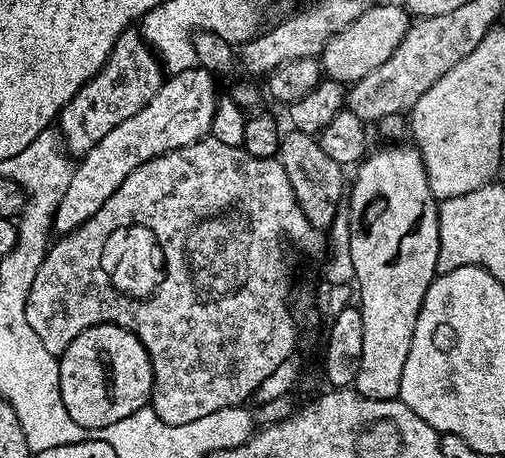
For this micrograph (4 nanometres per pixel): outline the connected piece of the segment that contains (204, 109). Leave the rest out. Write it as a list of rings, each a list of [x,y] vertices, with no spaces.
[[[182,67],[175,77],[167,76],[163,80],[160,91],[148,101],[148,103],[136,115],[129,119],[124,119],[123,123],[117,124],[112,131],[108,131],[95,147],[87,151],[75,166],[72,181],[68,191],[60,201],[60,207],[56,209],[53,217],[53,230],[57,234],[70,233],[78,229],[87,219],[91,218],[111,198],[116,188],[120,187],[124,179],[144,163],[164,155],[168,151],[176,151],[180,147],[188,147],[192,143],[202,140],[210,133],[213,116],[216,115],[217,105],[220,100],[218,85],[215,74],[201,67]]]

